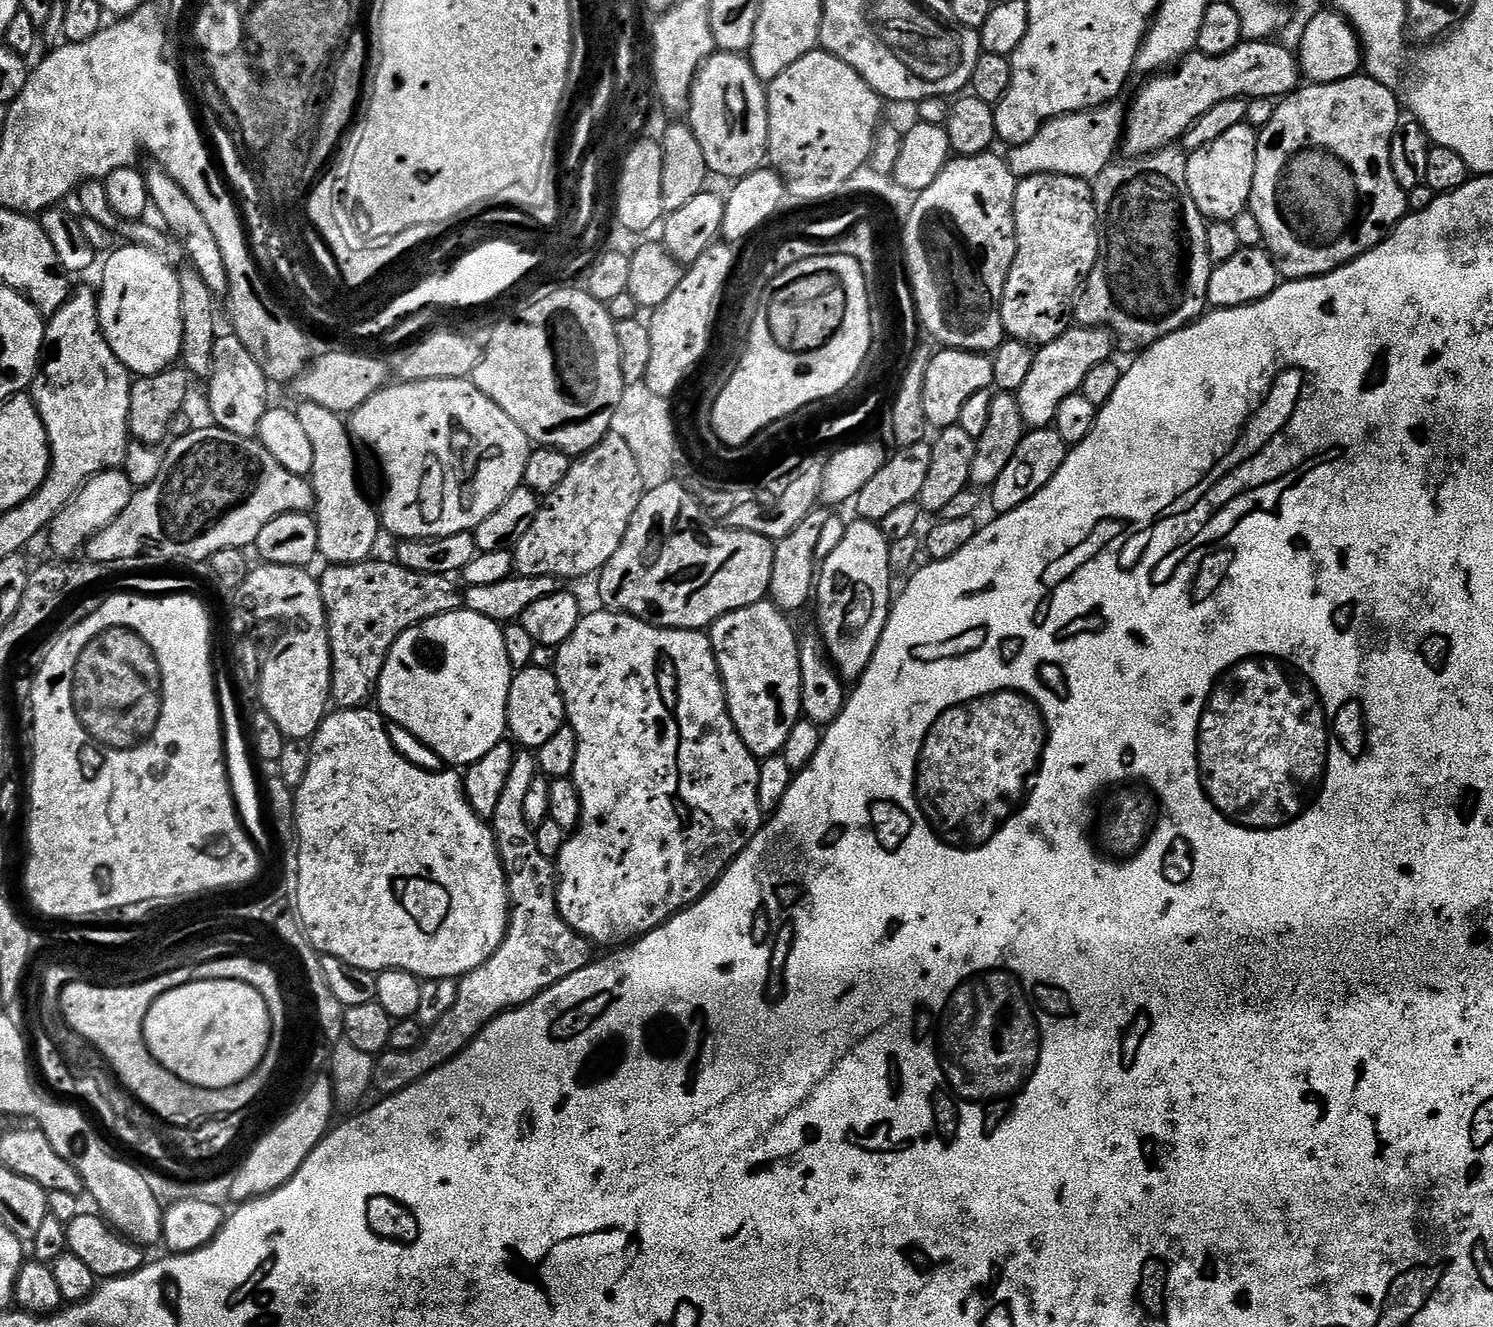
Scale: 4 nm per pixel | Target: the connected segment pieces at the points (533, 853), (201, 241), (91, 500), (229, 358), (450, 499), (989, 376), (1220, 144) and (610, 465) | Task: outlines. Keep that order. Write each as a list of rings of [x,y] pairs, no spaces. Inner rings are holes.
[[[528,750],[517,751],[506,786],[502,789],[498,810],[494,810],[490,819],[496,848],[504,864],[504,876],[508,879],[510,911],[506,938],[487,962],[459,977],[458,998],[454,1006],[450,1006],[438,1023],[425,1031],[424,1039],[416,1050],[403,1052],[388,1048],[375,1057],[371,1087],[376,1092],[380,1091],[381,1097],[398,1094],[429,1076],[436,1068],[449,1064],[458,1053],[468,1049],[491,1020],[529,1004],[550,986],[570,978],[570,974],[578,974],[578,970],[593,963],[593,945],[574,931],[558,910],[557,865],[538,850],[533,825],[526,818],[526,794],[536,779],[537,757]]]
[[[152,166],[152,169],[150,170],[147,169],[146,179],[148,181],[148,198],[149,198],[151,207],[153,209],[157,208],[157,210],[160,211],[162,215],[164,215],[164,222],[162,222],[163,227],[167,229],[167,231],[171,233],[171,235],[175,237],[176,240],[178,238],[181,240],[182,243],[184,243],[184,248],[186,251],[188,251],[189,258],[192,259],[192,260],[189,260],[191,267],[196,269],[196,273],[200,275],[200,277],[202,278],[202,282],[206,282],[206,286],[210,286],[210,290],[212,291],[212,293],[214,294],[227,293],[228,279],[226,278],[226,262],[222,262],[222,250],[218,250],[218,241],[214,239],[214,230],[210,230],[210,225],[208,225],[207,222],[203,220],[202,213],[200,213],[200,211],[198,210],[198,206],[194,206],[194,202],[190,202],[190,194],[186,194],[186,190],[182,190],[182,186],[178,186],[178,182],[176,182],[174,178],[172,178],[168,172],[164,171],[164,169],[159,166]]]
[[[112,469],[92,476],[75,498],[61,510],[48,527],[50,544],[60,558],[70,558],[79,547],[87,543],[94,533],[103,529],[129,505],[134,487],[125,471]]]
[[[217,335],[212,355],[212,375],[207,377],[208,412],[212,415],[211,423],[222,430],[230,430],[235,436],[255,437],[260,430],[262,418],[268,413],[268,388],[270,381],[254,362],[254,354],[242,346],[242,342],[234,335]]]
[[[468,378],[389,383],[374,393],[362,406],[358,406],[356,412],[351,413],[350,431],[361,445],[362,443],[369,444],[373,454],[380,459],[380,468],[384,471],[384,480],[388,483],[388,489],[384,492],[384,501],[378,504],[378,515],[383,531],[385,533],[393,532],[396,538],[421,540],[446,534],[472,532],[482,522],[486,522],[486,518],[490,518],[490,514],[494,514],[494,510],[498,510],[498,506],[502,506],[502,502],[506,502],[506,498],[510,498],[510,494],[514,494],[514,490],[521,488],[524,483],[526,462],[530,451],[527,434],[520,429],[518,422],[514,422],[514,418],[510,418],[510,414],[506,414],[506,410],[502,410],[489,396],[482,394],[482,390],[478,390],[475,383]]]
[[[944,348],[935,357],[928,361],[926,378],[924,379],[924,389],[922,390],[922,406],[926,410],[926,418],[933,429],[954,428],[959,425],[962,406],[966,406],[966,401],[979,392],[987,392],[993,387],[994,366],[992,356],[983,352],[962,352],[958,348]]]
[[[1247,122],[1226,130],[1222,138],[1188,156],[1186,180],[1190,182],[1190,194],[1205,220],[1234,222],[1249,207],[1257,158],[1258,132]]]
[[[609,432],[602,442],[598,442],[598,446],[573,459],[566,478],[562,478],[560,485],[543,497],[530,530],[526,530],[526,534],[522,534],[516,543],[515,571],[522,576],[554,576],[565,581],[588,576],[591,572],[592,575],[599,573],[606,562],[614,558],[614,550],[622,546],[630,518],[634,518],[634,510],[638,510],[638,502],[642,502],[645,491],[646,485],[636,461],[636,449],[631,448],[619,432]]]

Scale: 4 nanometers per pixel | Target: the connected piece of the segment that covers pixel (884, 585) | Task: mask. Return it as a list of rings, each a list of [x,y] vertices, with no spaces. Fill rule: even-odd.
[[[862,519],[855,523],[845,527],[842,542],[838,542],[834,554],[819,565],[814,585],[816,620],[820,623],[818,635],[824,641],[824,651],[833,668],[848,682],[859,680],[866,666],[870,666],[894,599],[890,542],[879,523]]]

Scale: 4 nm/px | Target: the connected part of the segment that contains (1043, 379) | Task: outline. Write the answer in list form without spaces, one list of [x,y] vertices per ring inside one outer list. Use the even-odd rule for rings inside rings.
[[[1103,326],[1079,327],[1069,327],[1054,342],[1043,345],[1036,352],[1030,375],[1014,393],[1024,423],[1029,429],[1035,430],[1055,425],[1058,406],[1062,406],[1067,396],[1077,395],[1084,387],[1086,374],[1090,374],[1094,366],[1098,366],[1113,355],[1114,337],[1107,328]]]

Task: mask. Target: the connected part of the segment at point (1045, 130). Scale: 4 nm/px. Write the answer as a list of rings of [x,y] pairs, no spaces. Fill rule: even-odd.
[[[1120,102],[1103,104],[1100,108],[1089,108],[1086,112],[1071,112],[1069,116],[1058,116],[1048,121],[1040,127],[1038,134],[1034,134],[1034,138],[1030,138],[1030,142],[1015,145],[1009,151],[1012,153],[1007,153],[1010,170],[1018,178],[1034,174],[1066,174],[1091,181],[1106,165],[1113,163],[1115,156],[1112,155],[1121,147],[1126,123],[1126,108],[1122,105]]]

